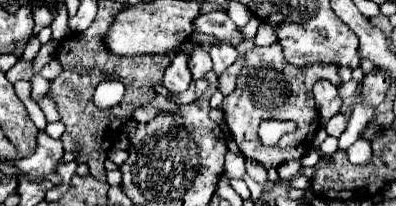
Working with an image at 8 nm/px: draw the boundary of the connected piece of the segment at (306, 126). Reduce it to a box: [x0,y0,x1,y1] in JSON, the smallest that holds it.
[223,43,343,169]

